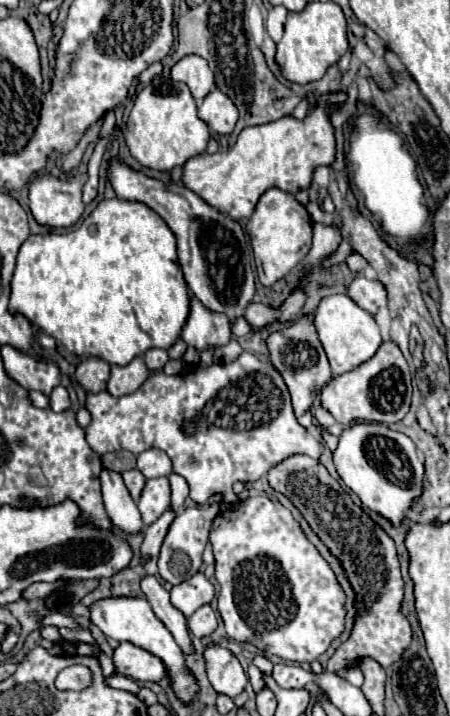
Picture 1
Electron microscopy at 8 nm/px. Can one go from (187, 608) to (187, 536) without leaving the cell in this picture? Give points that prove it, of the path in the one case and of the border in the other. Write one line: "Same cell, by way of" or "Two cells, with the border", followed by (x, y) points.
Two cells, with the border (173, 585), (179, 585), (181, 584), (181, 582), (189, 580), (189, 578), (192, 578), (197, 572), (200, 572), (202, 570)

